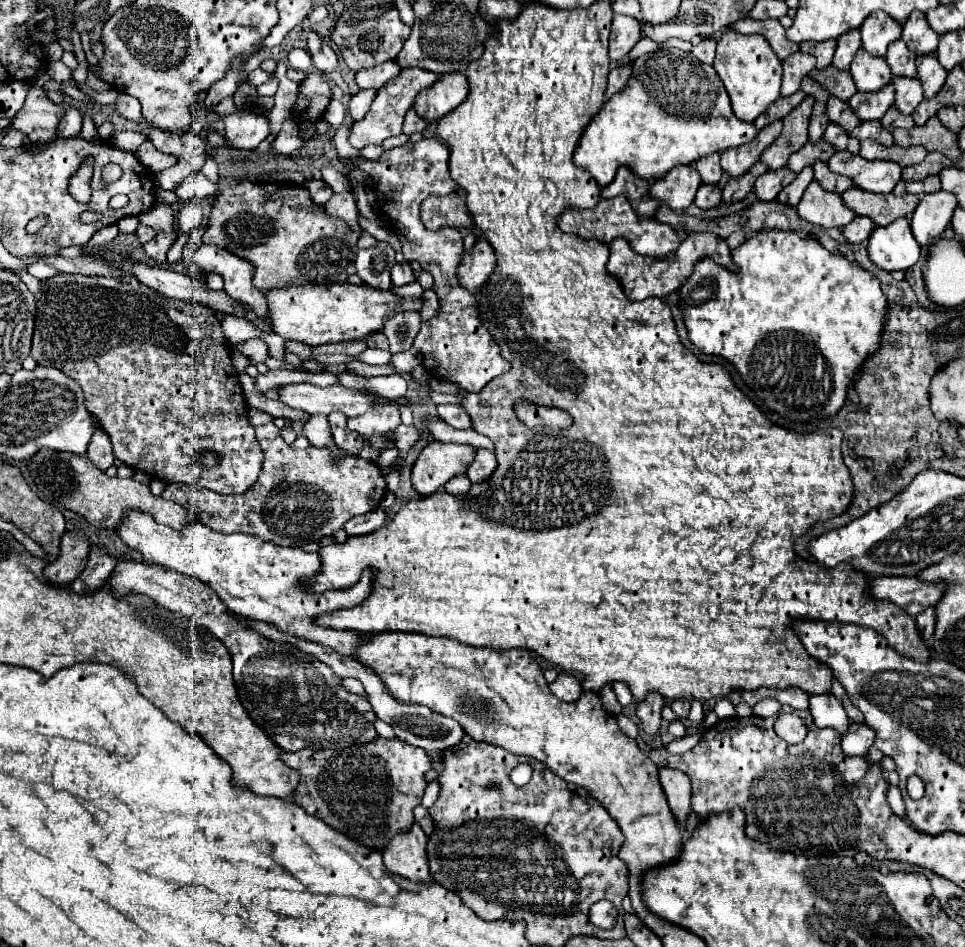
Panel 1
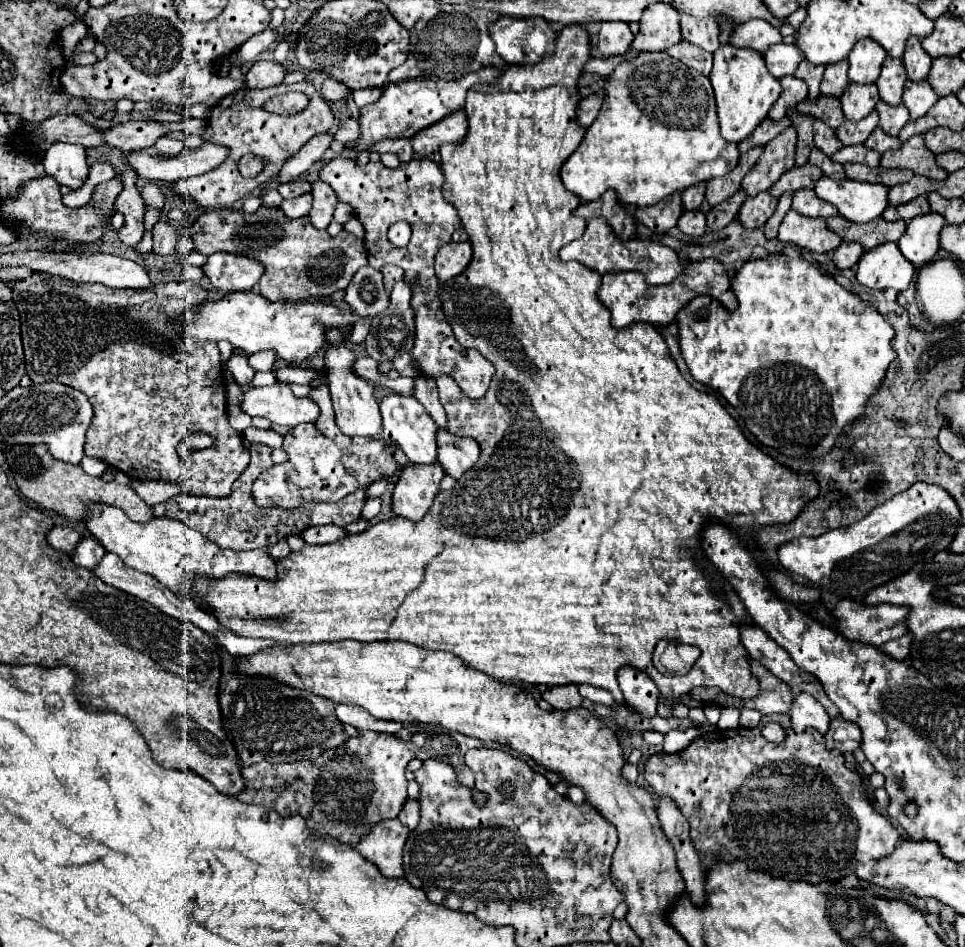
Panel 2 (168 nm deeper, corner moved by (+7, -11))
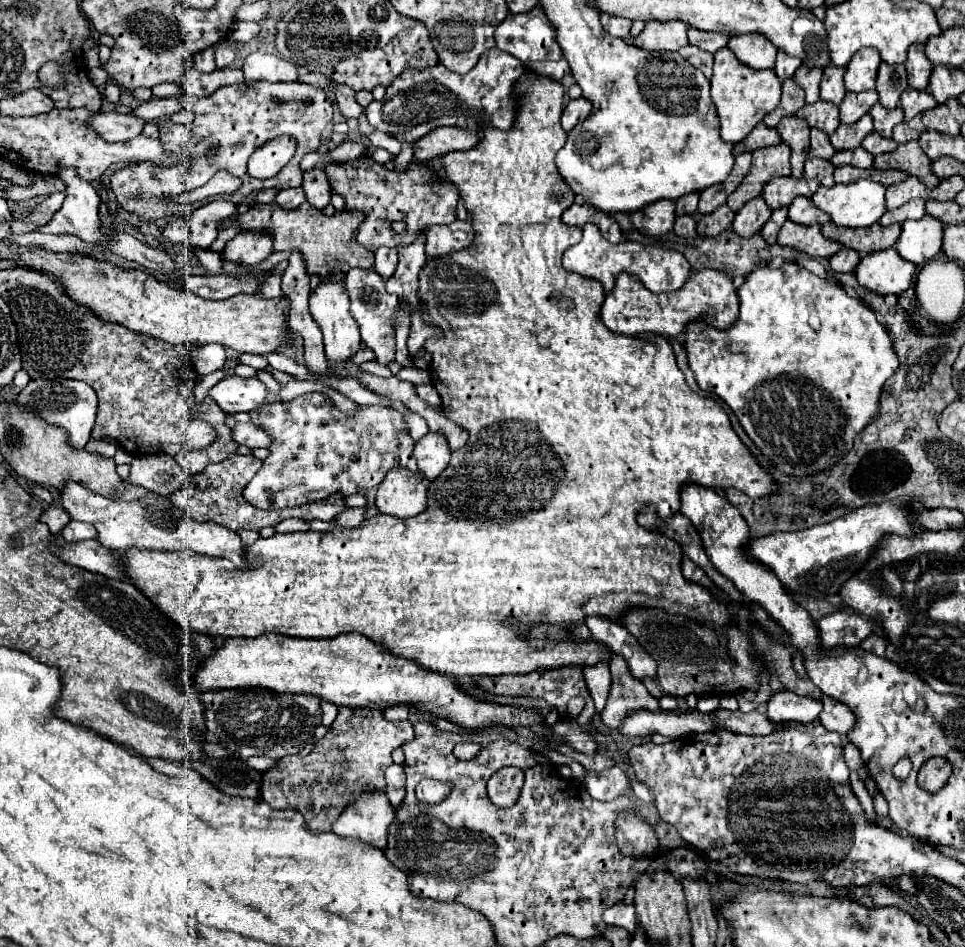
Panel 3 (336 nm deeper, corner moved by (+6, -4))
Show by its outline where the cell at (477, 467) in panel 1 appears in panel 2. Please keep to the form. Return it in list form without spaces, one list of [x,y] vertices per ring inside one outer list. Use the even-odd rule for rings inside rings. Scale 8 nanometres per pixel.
[[[439,430],[437,440],[439,440],[437,462],[455,480],[459,480],[467,470],[471,470],[481,456],[479,444],[473,438],[459,438]]]

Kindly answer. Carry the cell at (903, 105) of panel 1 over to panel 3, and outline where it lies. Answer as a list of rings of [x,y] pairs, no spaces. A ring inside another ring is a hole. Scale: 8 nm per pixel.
[[[876,103],[870,111],[872,119],[874,119],[874,131],[886,139],[892,137],[892,129],[894,125],[898,125],[900,121],[904,121],[904,113],[900,107],[896,109],[884,109],[880,103]]]

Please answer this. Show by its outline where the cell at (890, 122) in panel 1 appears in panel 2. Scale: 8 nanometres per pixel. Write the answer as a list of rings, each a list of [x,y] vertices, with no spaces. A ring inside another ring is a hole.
[[[879,126],[871,132],[871,136],[865,140],[865,146],[871,148],[871,150],[877,150],[877,152],[885,152],[885,150],[895,150],[895,148],[901,148],[903,142],[899,142],[897,136],[887,136]]]

